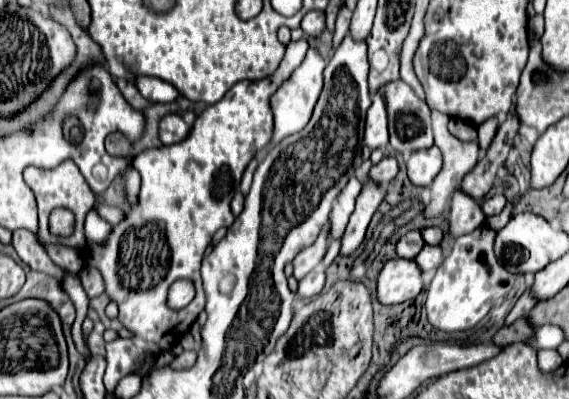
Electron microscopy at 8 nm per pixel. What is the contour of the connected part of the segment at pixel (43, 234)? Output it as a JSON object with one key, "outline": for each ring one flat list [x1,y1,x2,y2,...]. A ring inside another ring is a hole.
{"outline":[[72,160,62,162,60,166,52,168,52,170,44,170,44,168,34,168,28,166,24,170,24,182,30,186,30,190,36,196,36,204,38,204,38,218,40,218,40,228,38,228,38,238,42,242,58,242,64,246,72,246,78,250,84,250,86,246,86,238,84,238,84,216,88,214,88,210,94,204,94,192,90,190,90,186,86,184,84,176,80,174,80,170,76,168,76,164,72,164],[54,208,66,208,70,212,74,212,74,232,70,236,54,236,48,230,48,216]]}

